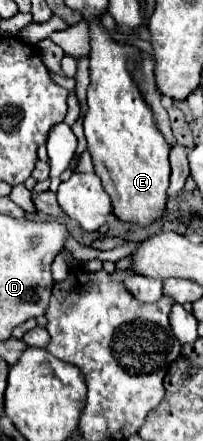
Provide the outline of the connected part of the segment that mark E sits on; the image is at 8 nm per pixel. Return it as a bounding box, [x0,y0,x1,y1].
[83,18,169,226]

